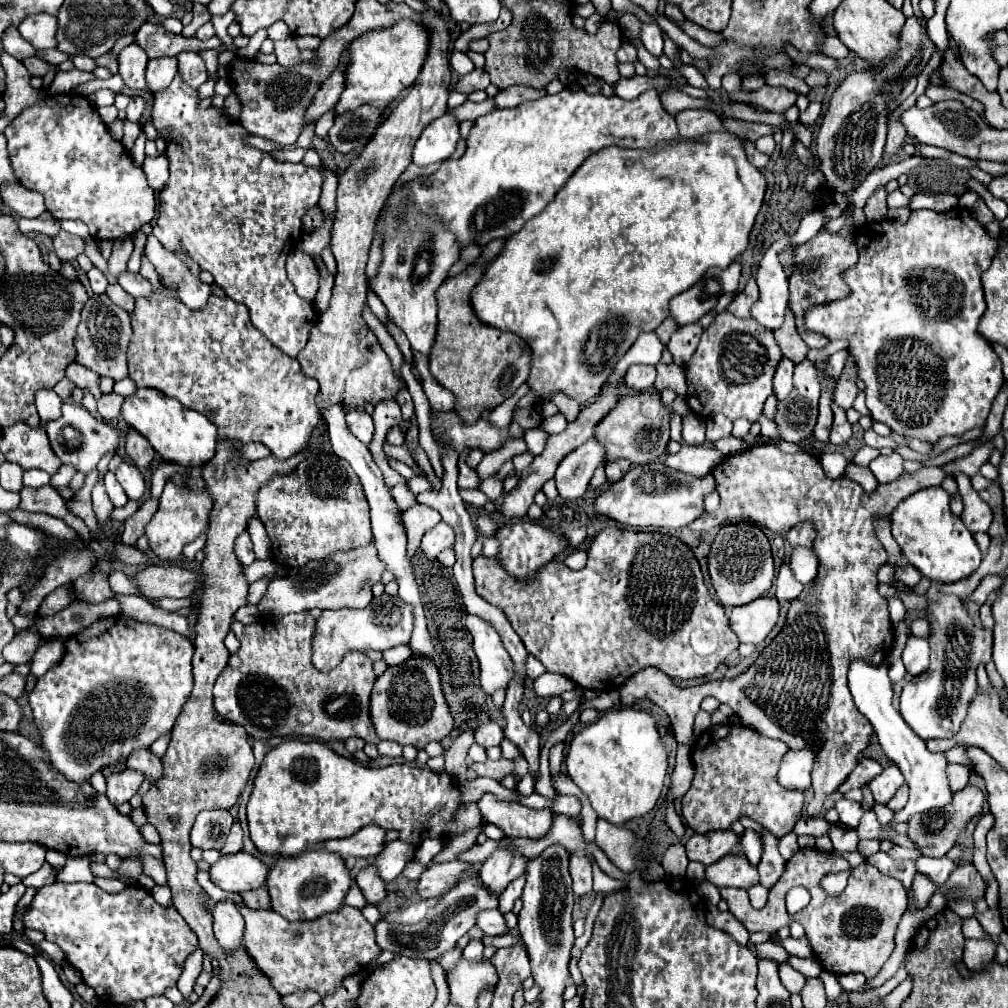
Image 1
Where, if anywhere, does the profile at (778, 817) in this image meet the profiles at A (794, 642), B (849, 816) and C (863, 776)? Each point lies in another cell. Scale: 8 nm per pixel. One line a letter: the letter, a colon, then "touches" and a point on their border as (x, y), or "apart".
A: touches (764, 734)
B: apart
C: apart

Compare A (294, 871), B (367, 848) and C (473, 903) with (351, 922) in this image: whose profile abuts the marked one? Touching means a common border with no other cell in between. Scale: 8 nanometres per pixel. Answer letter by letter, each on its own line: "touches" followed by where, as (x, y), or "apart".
A: touches (305, 920)
B: apart
C: touches (375, 939)

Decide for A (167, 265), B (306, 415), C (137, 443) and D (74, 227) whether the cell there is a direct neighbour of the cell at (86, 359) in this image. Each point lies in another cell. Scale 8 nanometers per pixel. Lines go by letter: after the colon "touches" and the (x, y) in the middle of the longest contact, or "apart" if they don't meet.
A: apart
B: touches (128, 344)
C: apart
D: apart

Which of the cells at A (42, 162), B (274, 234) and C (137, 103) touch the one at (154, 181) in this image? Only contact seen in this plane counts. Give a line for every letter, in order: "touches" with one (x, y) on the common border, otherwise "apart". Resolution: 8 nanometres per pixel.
A: touches (146, 180)
B: touches (168, 171)
C: apart

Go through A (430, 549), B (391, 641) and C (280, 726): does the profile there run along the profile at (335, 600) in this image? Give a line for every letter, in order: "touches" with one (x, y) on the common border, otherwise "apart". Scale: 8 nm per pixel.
A: apart
B: touches (349, 606)
C: touches (285, 614)

